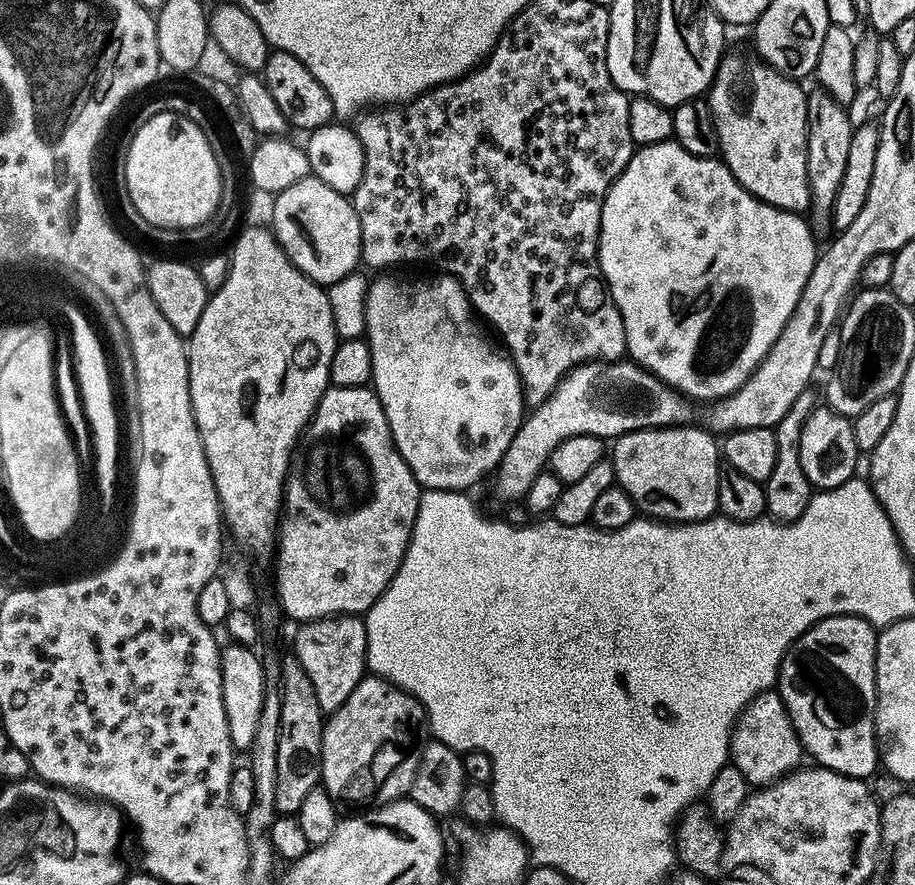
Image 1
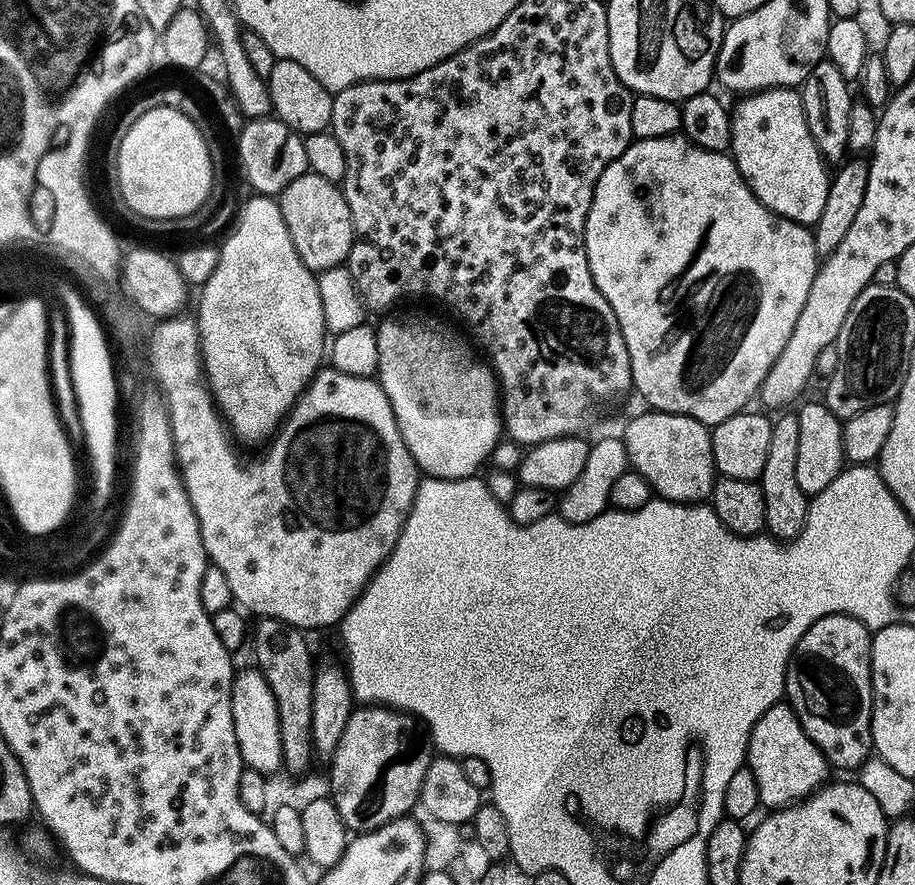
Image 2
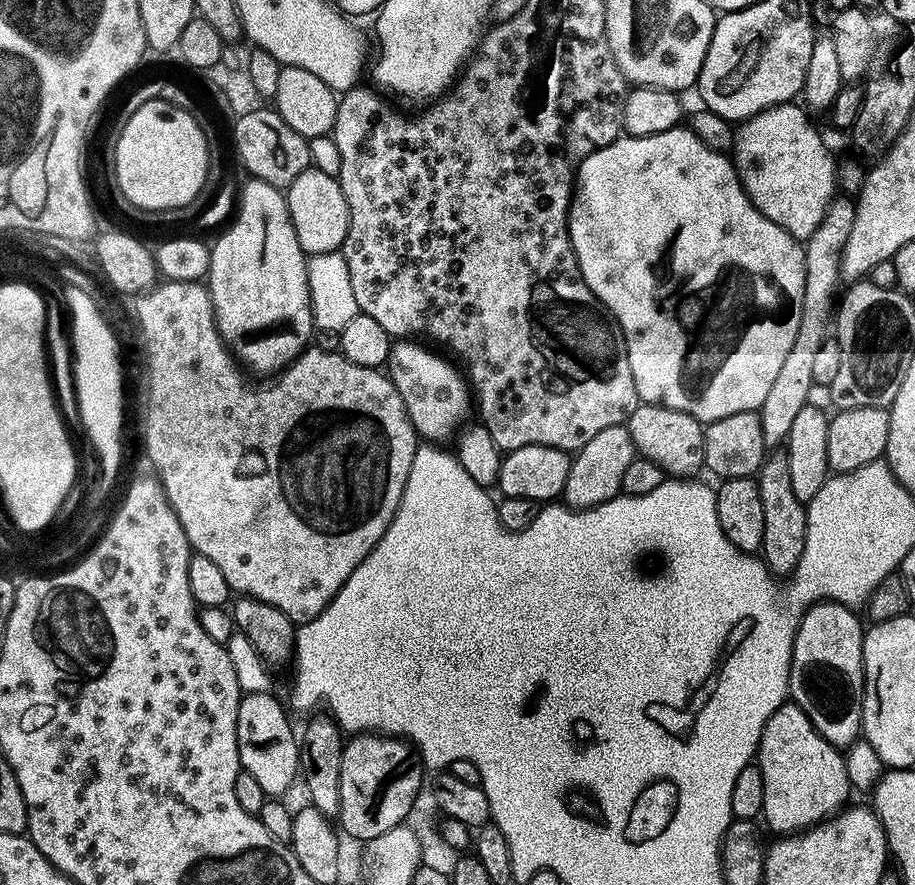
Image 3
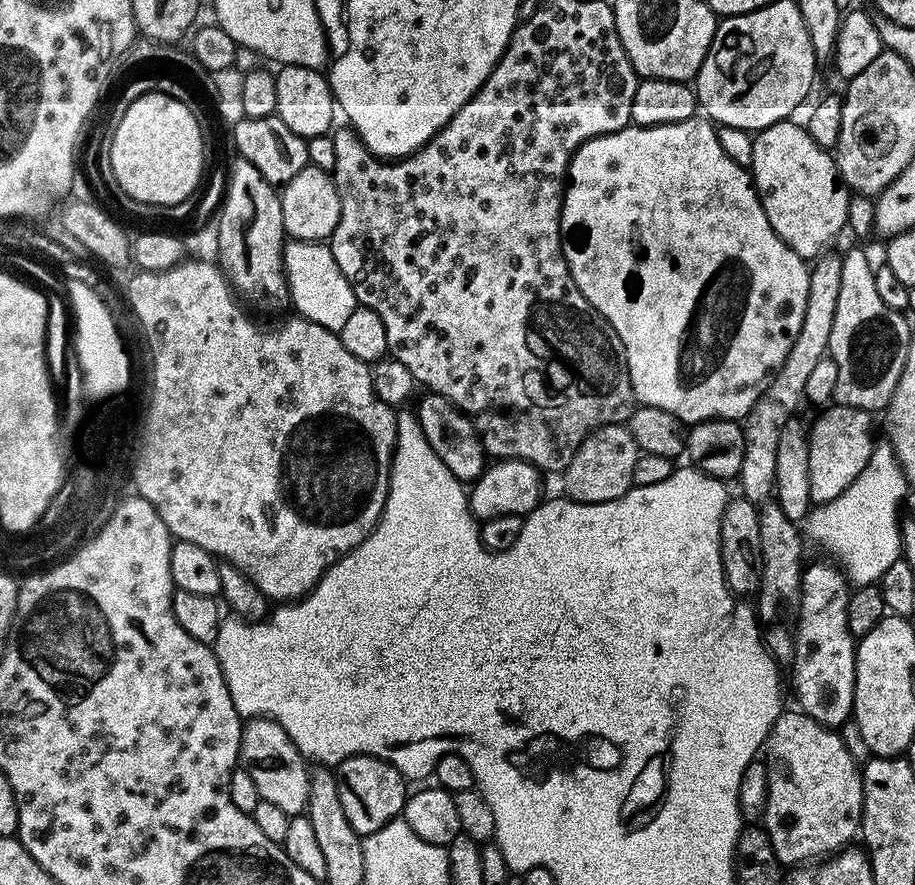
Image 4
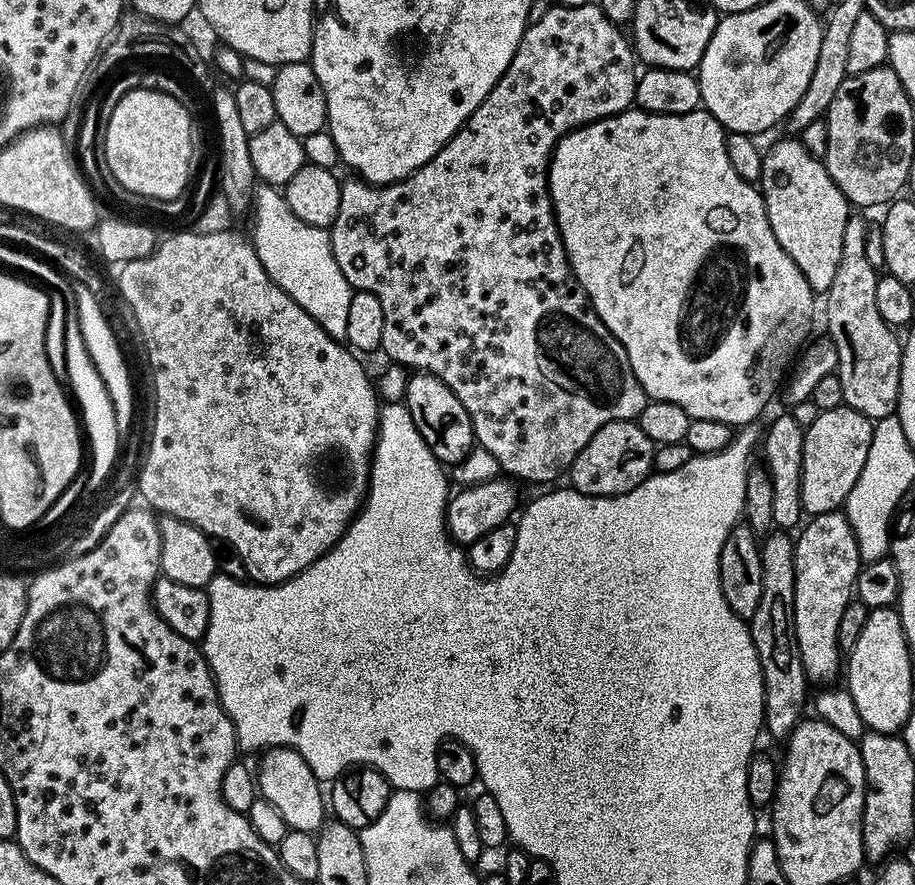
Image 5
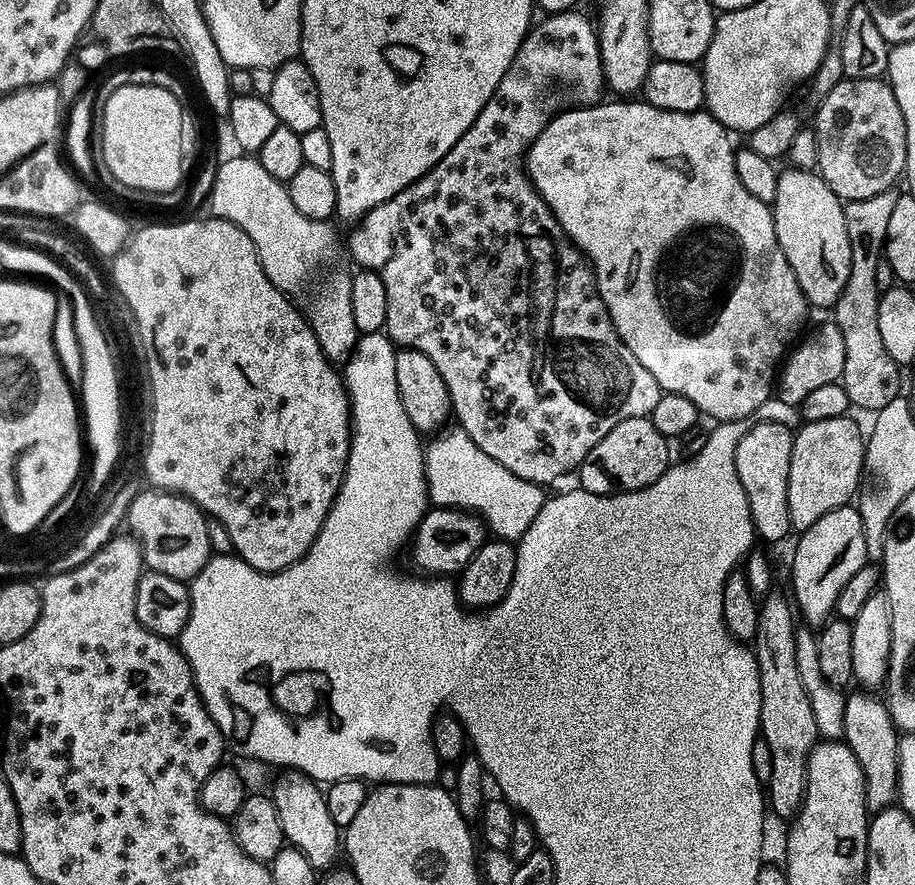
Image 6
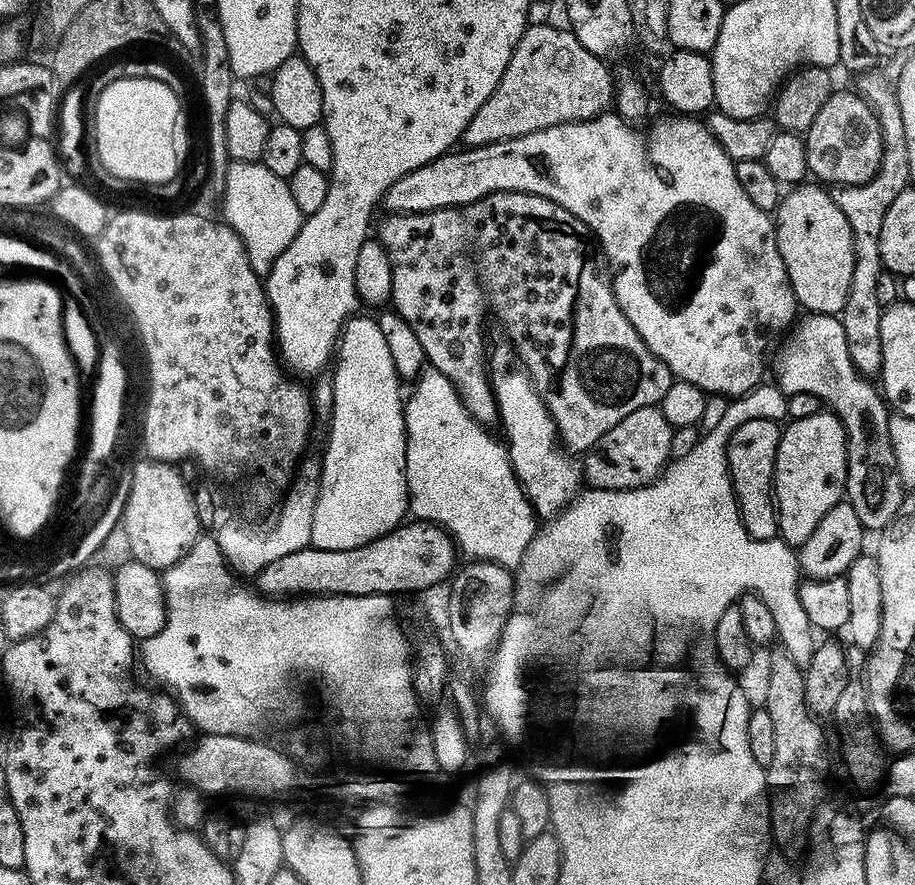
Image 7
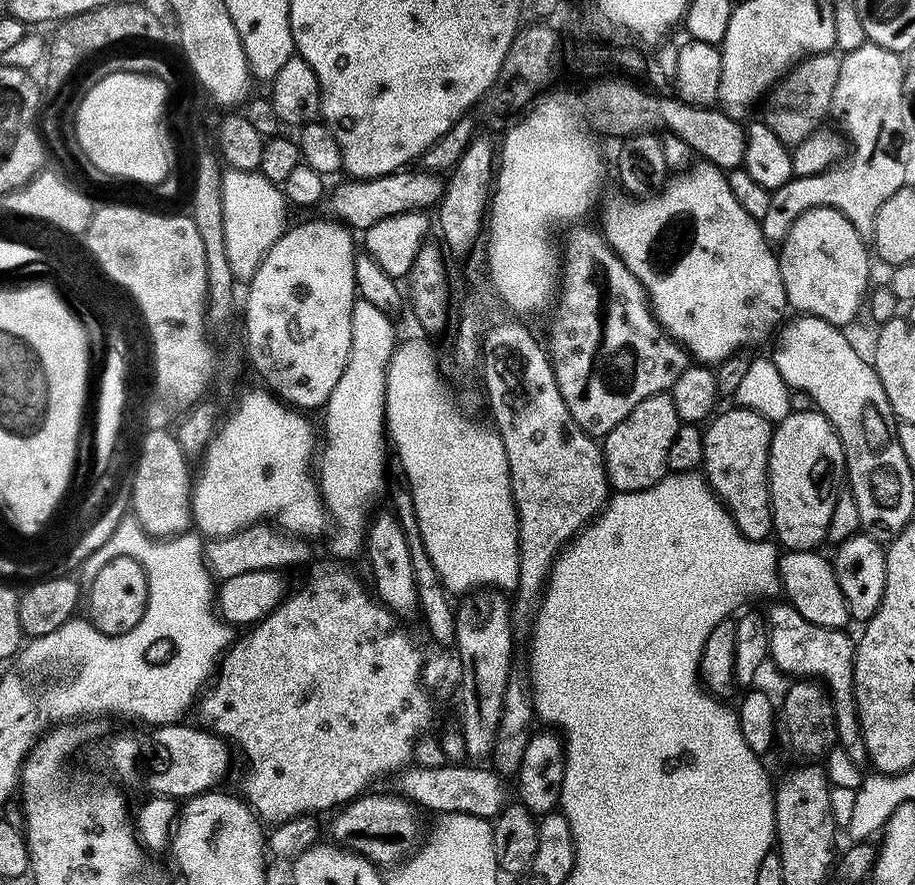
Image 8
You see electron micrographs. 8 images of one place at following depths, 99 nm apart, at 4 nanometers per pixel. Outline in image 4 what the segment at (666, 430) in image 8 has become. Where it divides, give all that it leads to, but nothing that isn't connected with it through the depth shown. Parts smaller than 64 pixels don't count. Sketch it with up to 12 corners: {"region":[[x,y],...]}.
{"region":[[624,424],[594,430],[562,473],[567,499],[597,504],[634,487],[640,447]]}

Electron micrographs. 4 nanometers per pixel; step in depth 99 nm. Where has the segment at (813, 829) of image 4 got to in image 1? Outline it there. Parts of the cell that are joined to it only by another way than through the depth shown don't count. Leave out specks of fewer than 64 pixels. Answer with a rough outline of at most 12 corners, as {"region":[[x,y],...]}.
{"region":[[779,691],[760,692],[732,731],[731,763],[757,789],[806,753]]}

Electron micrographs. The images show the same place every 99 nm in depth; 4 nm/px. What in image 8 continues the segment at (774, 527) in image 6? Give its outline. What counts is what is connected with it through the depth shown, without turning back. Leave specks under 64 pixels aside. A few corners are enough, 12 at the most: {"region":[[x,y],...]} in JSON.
{"region":[[749,408],[703,429],[702,472],[748,540],[773,535],[774,424]]}

